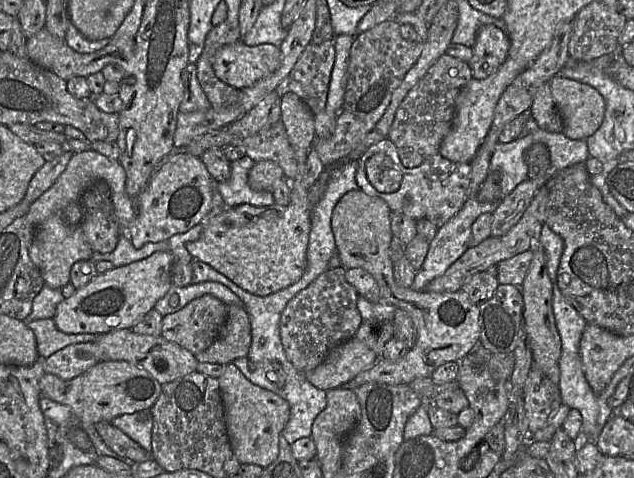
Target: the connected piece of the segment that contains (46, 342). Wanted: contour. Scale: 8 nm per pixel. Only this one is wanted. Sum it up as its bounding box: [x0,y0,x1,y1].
[27,318,96,359]

